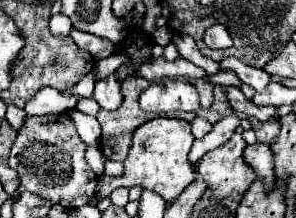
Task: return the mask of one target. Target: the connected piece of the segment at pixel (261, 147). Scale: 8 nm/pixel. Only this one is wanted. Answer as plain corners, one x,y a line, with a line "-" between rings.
255,142
255,144
247,146
243,152
243,160
255,170
255,174
259,178
263,178
265,190
271,190
275,174
273,174
273,152
271,152
269,144

